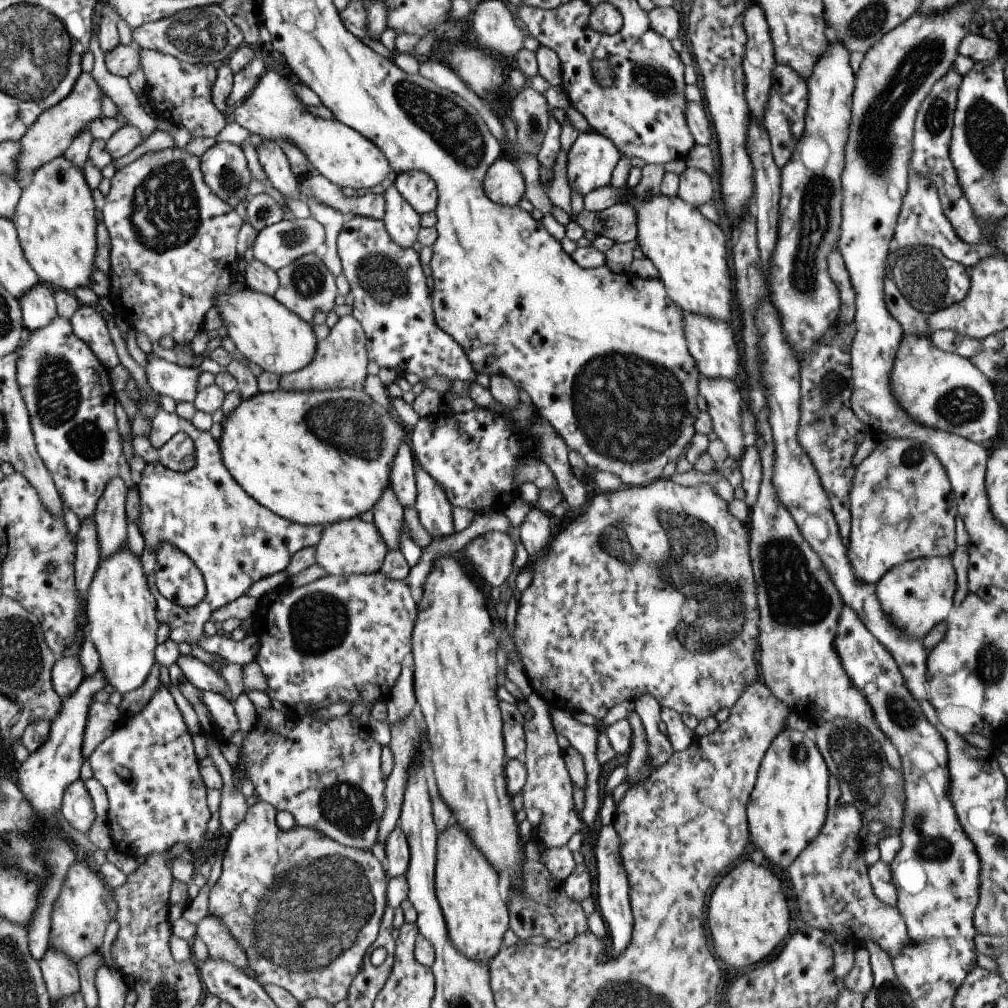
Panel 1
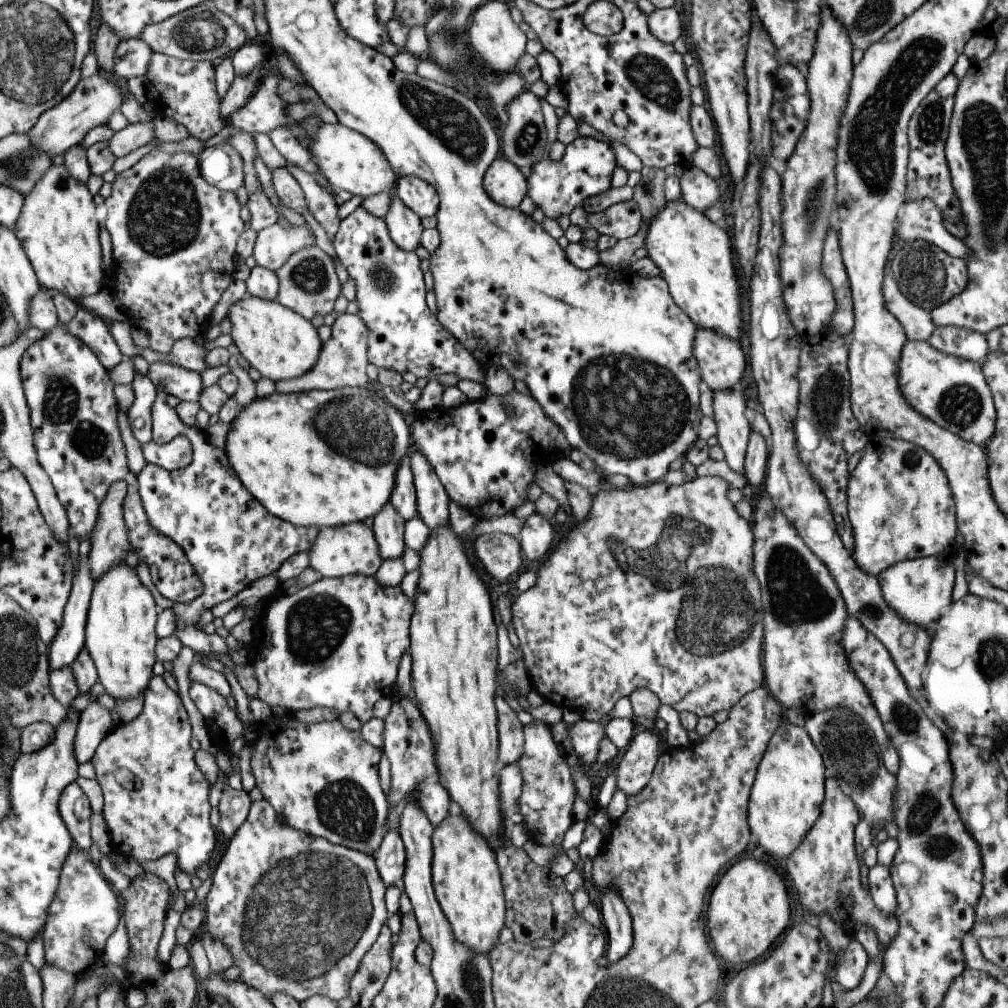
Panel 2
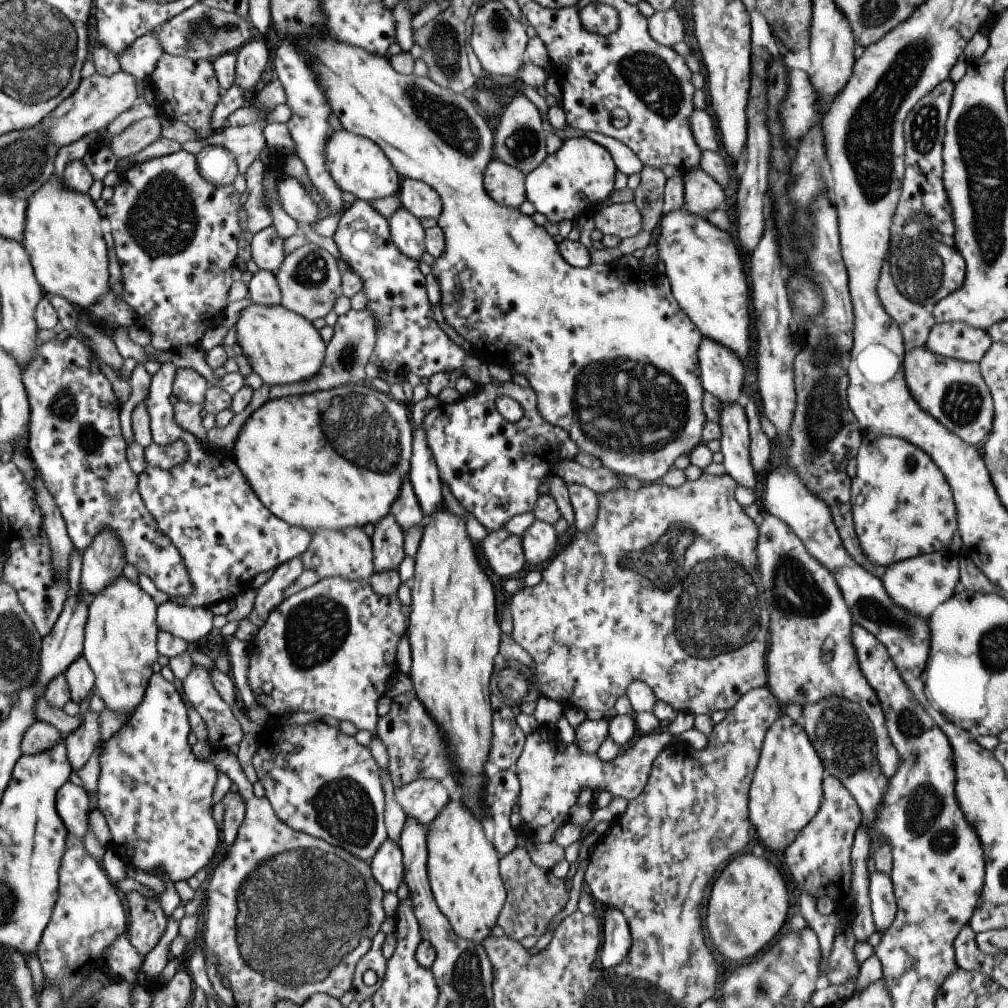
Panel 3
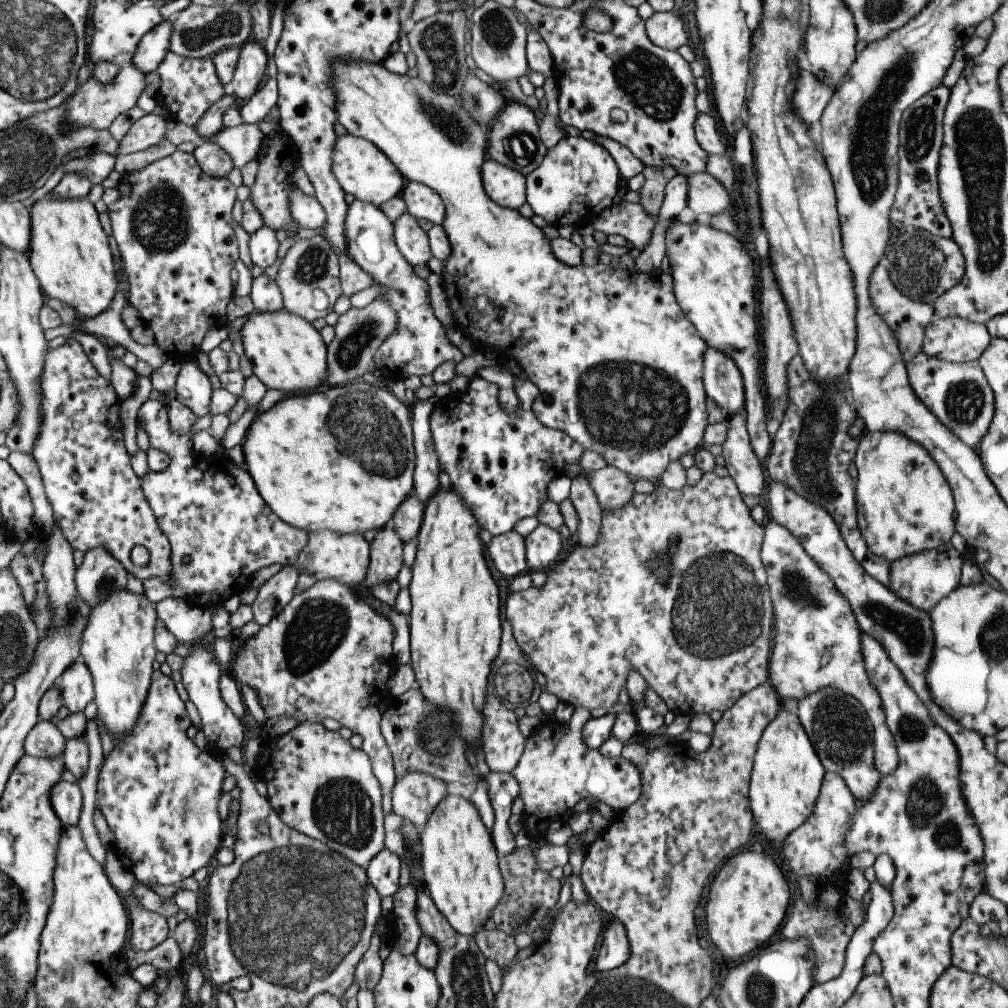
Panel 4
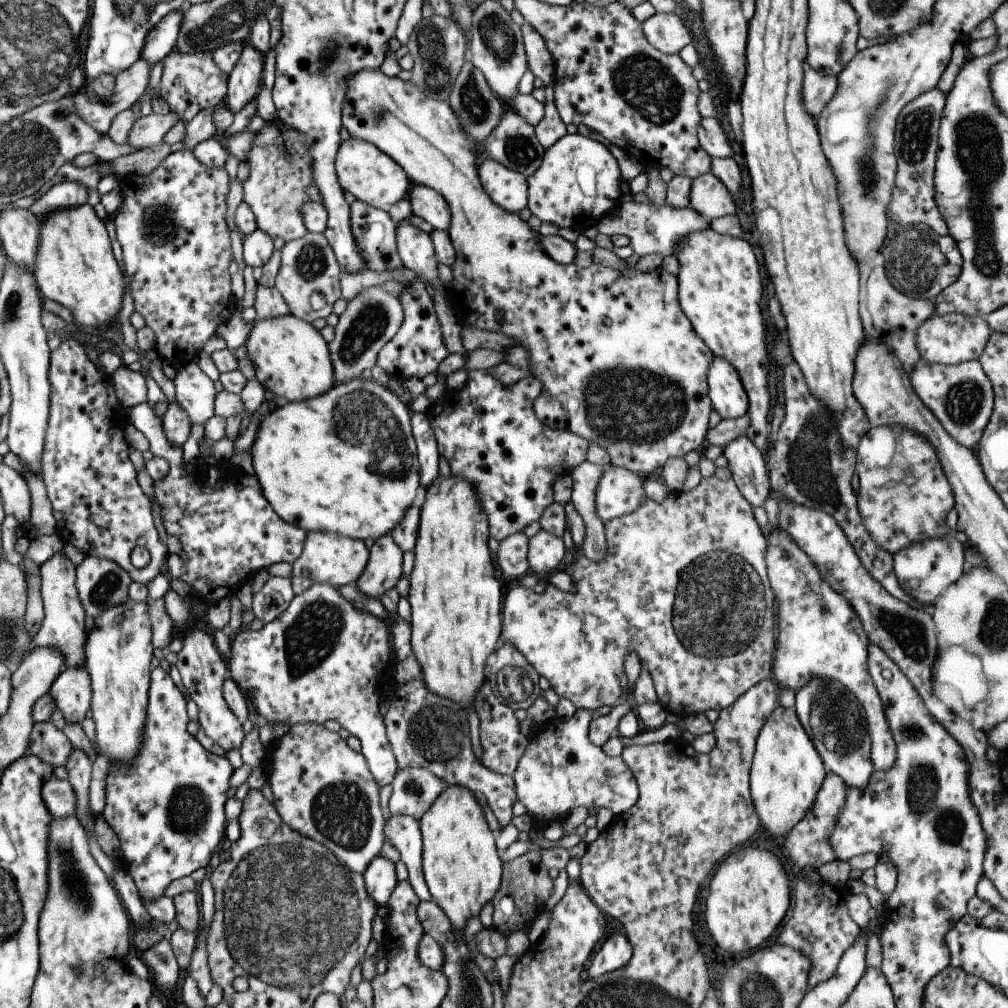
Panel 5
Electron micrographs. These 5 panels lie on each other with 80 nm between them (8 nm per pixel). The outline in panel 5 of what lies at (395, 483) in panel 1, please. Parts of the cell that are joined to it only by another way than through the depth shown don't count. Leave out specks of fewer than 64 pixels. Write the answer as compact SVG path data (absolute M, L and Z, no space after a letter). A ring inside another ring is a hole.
M421 487L415 492L414 502L411 503L398 523L390 530L390 535L396 545L404 553L414 548L418 531L418 520L420 517L420 506L424 501L424 491Z

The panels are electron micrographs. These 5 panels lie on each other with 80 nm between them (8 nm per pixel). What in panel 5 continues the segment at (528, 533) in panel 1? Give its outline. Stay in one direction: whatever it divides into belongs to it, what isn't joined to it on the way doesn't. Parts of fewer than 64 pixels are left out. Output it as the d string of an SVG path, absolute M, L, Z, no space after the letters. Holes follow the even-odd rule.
M540 528L528 538L526 557L530 572L546 576L552 574L565 550L561 537L553 536Z

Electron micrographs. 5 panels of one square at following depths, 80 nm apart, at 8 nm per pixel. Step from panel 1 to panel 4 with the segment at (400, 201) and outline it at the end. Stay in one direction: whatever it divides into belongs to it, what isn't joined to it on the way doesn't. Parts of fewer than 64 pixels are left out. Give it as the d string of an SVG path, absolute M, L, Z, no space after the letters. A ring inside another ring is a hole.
M407 211L392 221L394 243L411 266L425 264L432 256L427 235Z

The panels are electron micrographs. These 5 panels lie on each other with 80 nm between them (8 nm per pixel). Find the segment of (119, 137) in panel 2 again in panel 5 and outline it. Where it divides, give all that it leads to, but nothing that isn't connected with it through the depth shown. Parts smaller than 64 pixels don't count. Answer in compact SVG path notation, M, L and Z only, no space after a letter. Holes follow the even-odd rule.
M169 111L164 115L153 112L144 116L140 115L138 119L133 121L129 129L126 144L133 151L151 148L159 144L167 130L179 120L173 111Z

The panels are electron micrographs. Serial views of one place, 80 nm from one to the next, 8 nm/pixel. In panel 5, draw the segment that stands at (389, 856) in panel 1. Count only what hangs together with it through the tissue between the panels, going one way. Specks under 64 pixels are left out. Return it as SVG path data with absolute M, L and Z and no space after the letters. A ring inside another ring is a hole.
M375 855L362 872L366 893L379 905L385 904L398 883L394 864L383 855Z

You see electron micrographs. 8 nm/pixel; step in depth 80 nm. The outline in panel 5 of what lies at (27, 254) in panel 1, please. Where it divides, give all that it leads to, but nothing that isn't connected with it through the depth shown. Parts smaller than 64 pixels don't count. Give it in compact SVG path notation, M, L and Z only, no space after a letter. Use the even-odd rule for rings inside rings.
M87 203L57 209L38 220L38 247L32 273L41 298L63 305L72 314L73 323L89 327L117 325L117 313L123 296L123 276L117 267L109 246L109 237L103 221Z

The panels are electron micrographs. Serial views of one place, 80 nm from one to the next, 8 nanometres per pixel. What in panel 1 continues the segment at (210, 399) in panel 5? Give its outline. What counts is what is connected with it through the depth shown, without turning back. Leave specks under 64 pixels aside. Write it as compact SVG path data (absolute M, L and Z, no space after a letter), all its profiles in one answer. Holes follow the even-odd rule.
M153 354L147 355L146 358L147 362L143 368L148 387L153 393L169 396L175 403L192 402L197 392L197 368L180 367Z

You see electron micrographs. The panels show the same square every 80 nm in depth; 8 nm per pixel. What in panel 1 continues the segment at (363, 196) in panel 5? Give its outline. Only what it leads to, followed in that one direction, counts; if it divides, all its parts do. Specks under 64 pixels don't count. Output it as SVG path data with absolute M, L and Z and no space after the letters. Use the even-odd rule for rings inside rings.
M272 70L264 71L245 99L233 110L233 120L241 128L257 134L261 139L285 140L296 146L313 166L339 188L349 186L355 190L381 184L388 175L390 164L385 155L366 137L341 124L337 119L326 120L311 115L298 101L292 84Z

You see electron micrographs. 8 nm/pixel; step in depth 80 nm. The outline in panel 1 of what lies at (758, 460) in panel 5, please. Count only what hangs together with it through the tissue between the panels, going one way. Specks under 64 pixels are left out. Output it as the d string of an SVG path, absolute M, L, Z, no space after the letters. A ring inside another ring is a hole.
M699 376L697 381L698 394L705 398L706 411L712 422L712 436L719 438L725 445L728 456L739 462L744 452L743 433L740 429L740 412L744 407L736 384L731 379Z

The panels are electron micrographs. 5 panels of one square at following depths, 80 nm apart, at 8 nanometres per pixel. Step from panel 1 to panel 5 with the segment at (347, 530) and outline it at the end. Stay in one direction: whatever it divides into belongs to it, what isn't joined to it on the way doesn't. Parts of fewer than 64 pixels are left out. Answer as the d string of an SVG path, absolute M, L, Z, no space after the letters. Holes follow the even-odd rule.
M309 531L306 532L302 551L291 564L291 576L303 576L314 583L325 583L335 588L354 583L363 572L368 559L368 550L362 540L340 534Z

